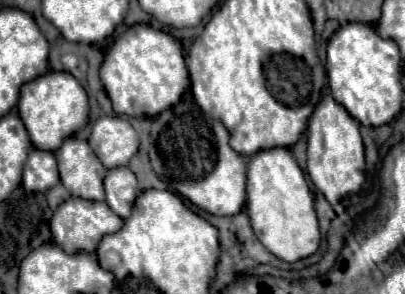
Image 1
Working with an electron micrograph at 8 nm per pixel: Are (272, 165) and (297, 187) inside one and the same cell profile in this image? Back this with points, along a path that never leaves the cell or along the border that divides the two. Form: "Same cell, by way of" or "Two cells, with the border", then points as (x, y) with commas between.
Same cell, by way of (291, 187)

